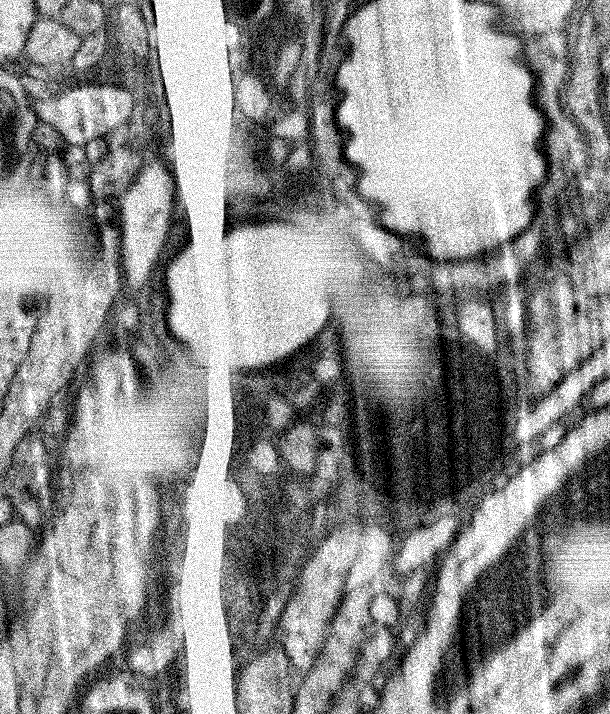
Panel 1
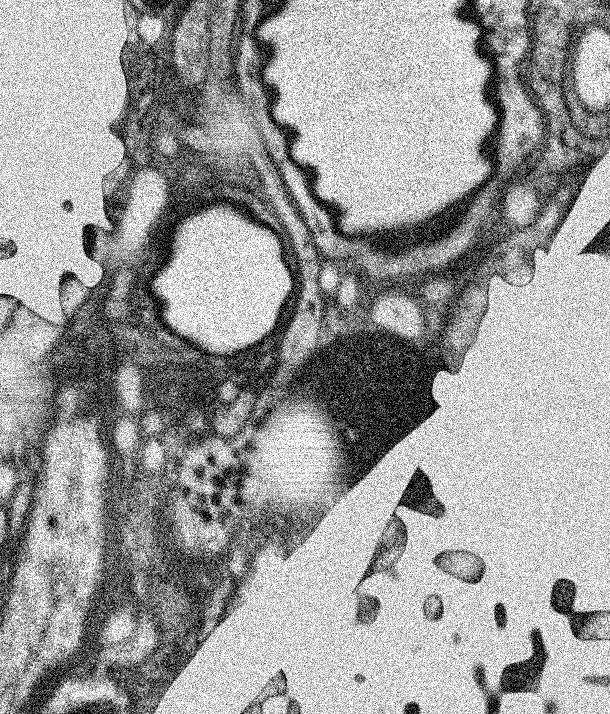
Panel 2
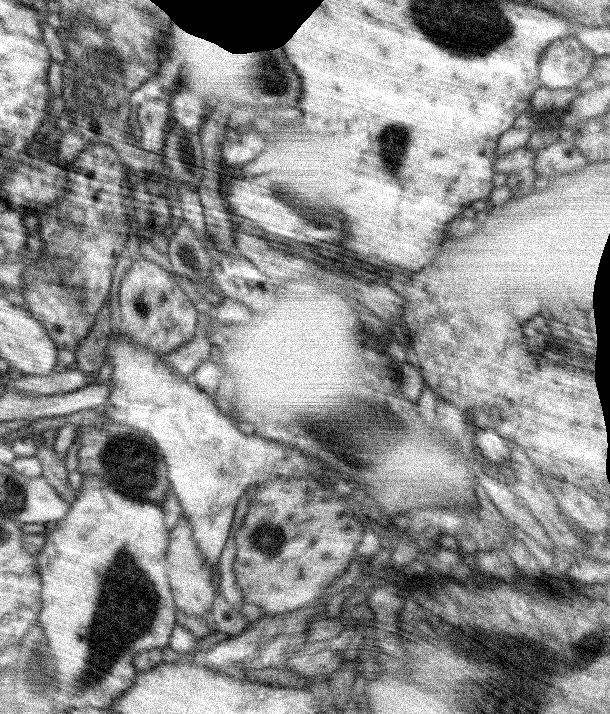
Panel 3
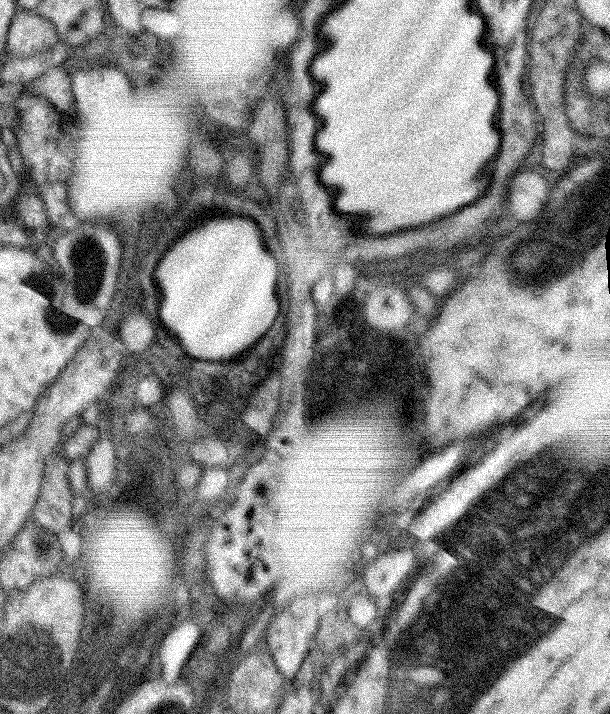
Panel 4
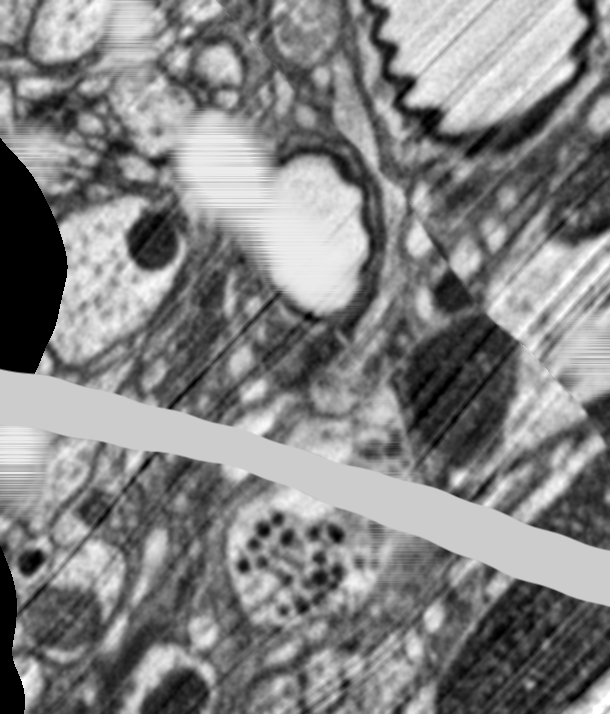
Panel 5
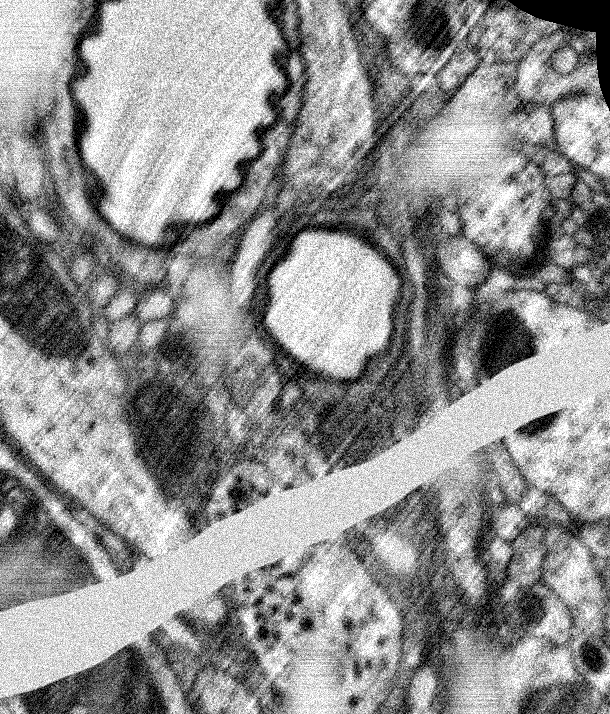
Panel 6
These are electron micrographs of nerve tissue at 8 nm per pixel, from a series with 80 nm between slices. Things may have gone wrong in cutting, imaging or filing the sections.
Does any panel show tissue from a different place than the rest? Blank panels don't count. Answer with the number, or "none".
3

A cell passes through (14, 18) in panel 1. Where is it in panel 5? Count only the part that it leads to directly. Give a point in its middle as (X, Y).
(69, 26)

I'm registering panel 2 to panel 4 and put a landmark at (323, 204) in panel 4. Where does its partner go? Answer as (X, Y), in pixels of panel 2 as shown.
(315, 196)

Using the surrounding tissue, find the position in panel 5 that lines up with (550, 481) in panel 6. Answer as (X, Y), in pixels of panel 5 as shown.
(119, 330)

